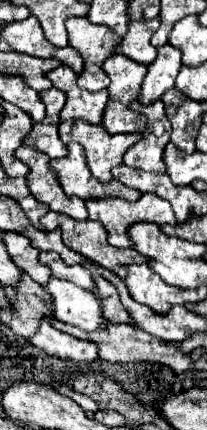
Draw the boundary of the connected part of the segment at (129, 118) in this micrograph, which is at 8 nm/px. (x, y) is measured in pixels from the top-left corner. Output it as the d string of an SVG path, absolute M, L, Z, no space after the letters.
M115 54L109 56L103 64L105 74L111 78L109 84L109 102L103 114L103 126L111 134L129 134L145 130L145 116L133 112L129 104L137 100L141 92L143 78L147 74L145 64L137 64L127 56Z

